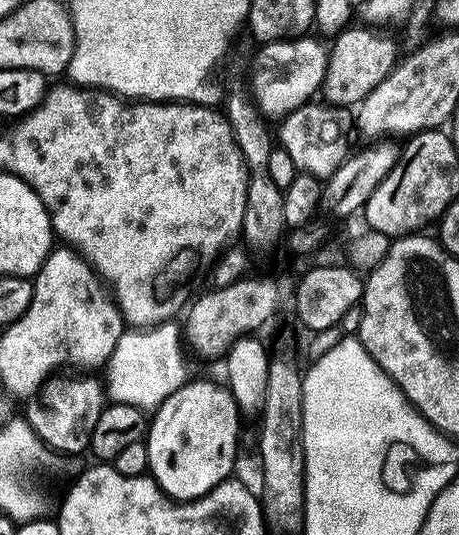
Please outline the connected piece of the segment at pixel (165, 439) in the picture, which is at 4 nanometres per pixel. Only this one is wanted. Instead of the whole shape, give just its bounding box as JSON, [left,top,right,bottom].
[144,380,240,502]

